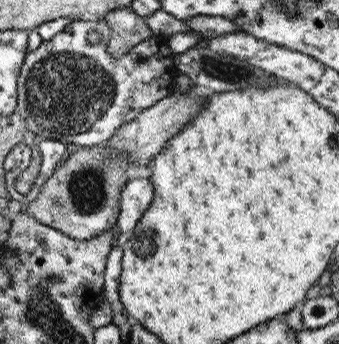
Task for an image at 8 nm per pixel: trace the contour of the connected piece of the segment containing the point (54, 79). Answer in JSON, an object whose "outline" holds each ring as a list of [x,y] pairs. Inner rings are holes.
{"outline":[[[74,19],[72,23],[69,23],[62,31],[54,35],[52,39],[44,40],[38,48],[34,48],[34,51],[27,54],[24,63],[22,63],[21,73],[17,80],[17,116],[23,119],[24,125],[33,135],[35,134],[37,136],[37,140],[52,139],[65,143],[66,145],[72,143],[72,145],[83,145],[84,147],[107,143],[110,137],[113,136],[113,133],[118,130],[118,127],[132,121],[140,112],[144,111],[146,108],[152,107],[173,91],[172,85],[180,73],[174,69],[174,53],[172,53],[168,47],[166,41],[167,36],[152,36],[150,39],[144,40],[132,47],[125,58],[114,59],[114,57],[110,55],[110,51],[108,51],[108,46],[110,46],[110,33],[112,33],[112,31],[110,31],[110,27],[108,27],[108,23],[106,23],[104,19],[99,19],[98,21]],[[90,31],[94,31],[94,33],[100,35],[100,41],[98,41],[98,43],[90,44],[90,42],[88,42],[88,33],[90,33]]]}

